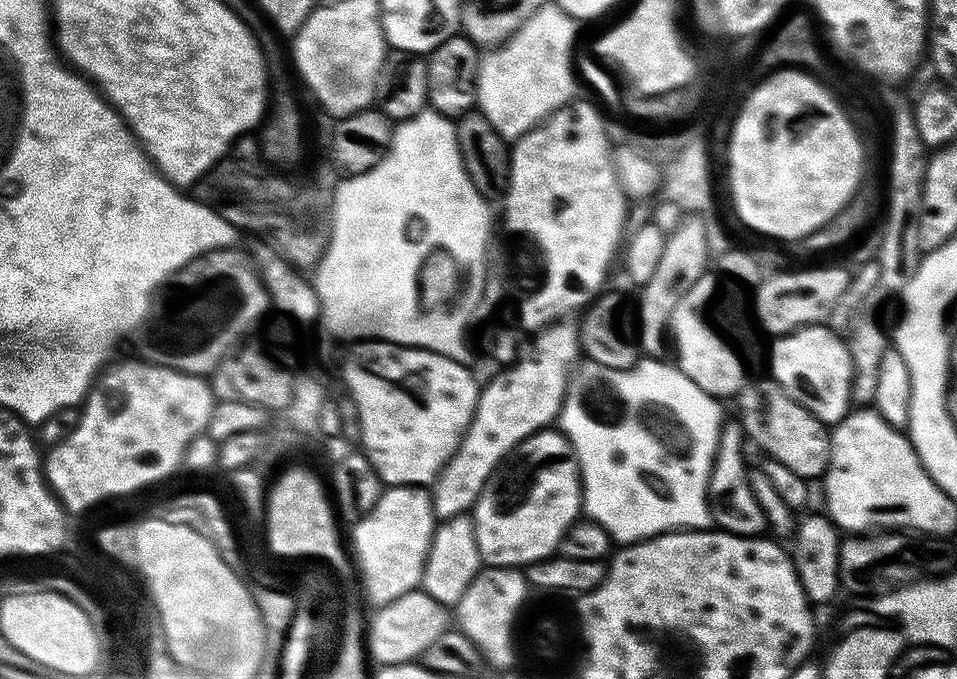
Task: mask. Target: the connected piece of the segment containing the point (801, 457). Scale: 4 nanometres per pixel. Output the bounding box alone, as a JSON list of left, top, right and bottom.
[738,378,830,478]

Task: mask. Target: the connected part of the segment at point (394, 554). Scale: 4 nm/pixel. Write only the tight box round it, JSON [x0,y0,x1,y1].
[351,486,434,606]

